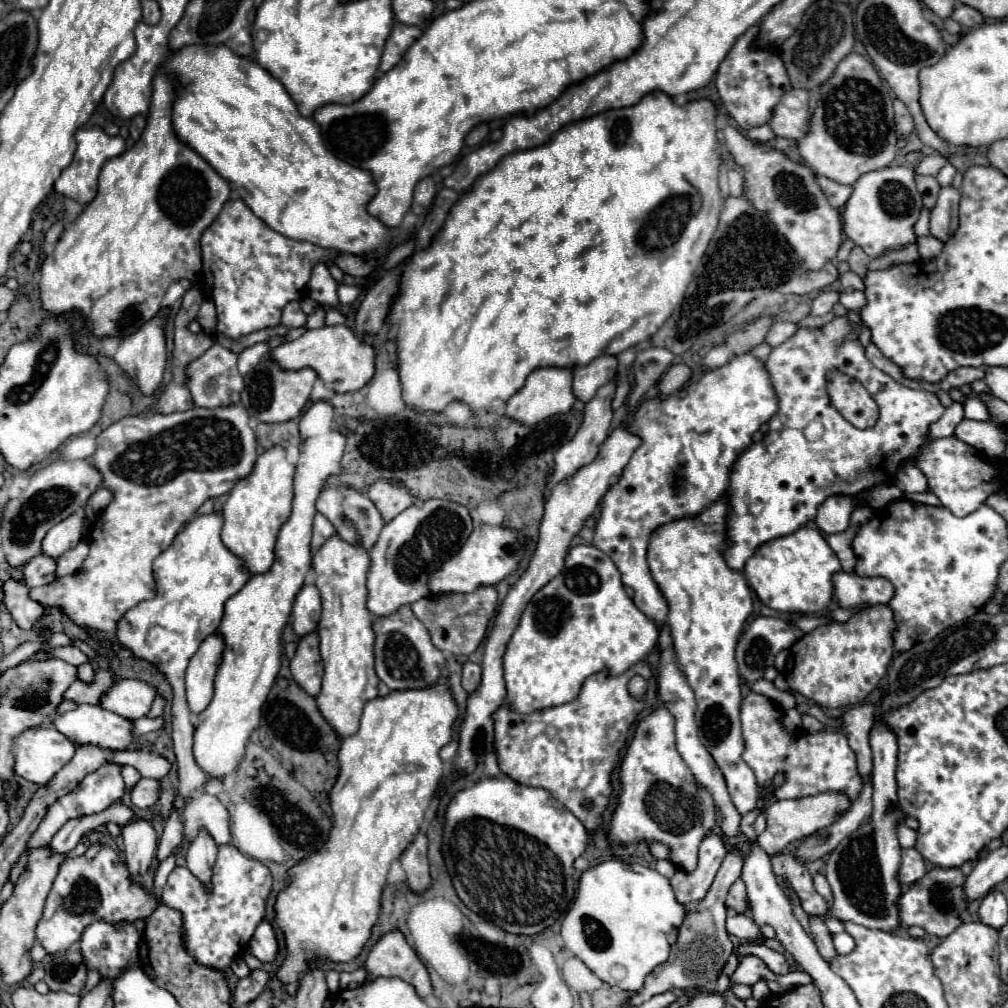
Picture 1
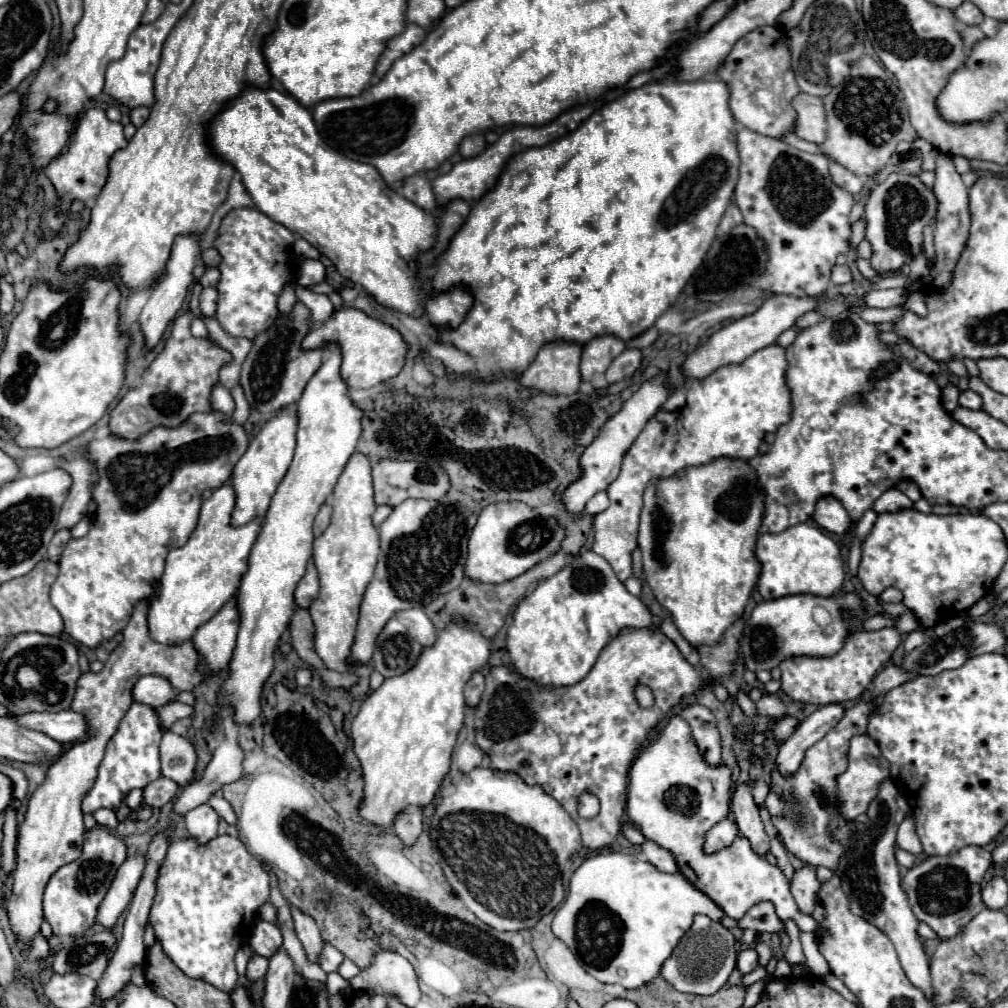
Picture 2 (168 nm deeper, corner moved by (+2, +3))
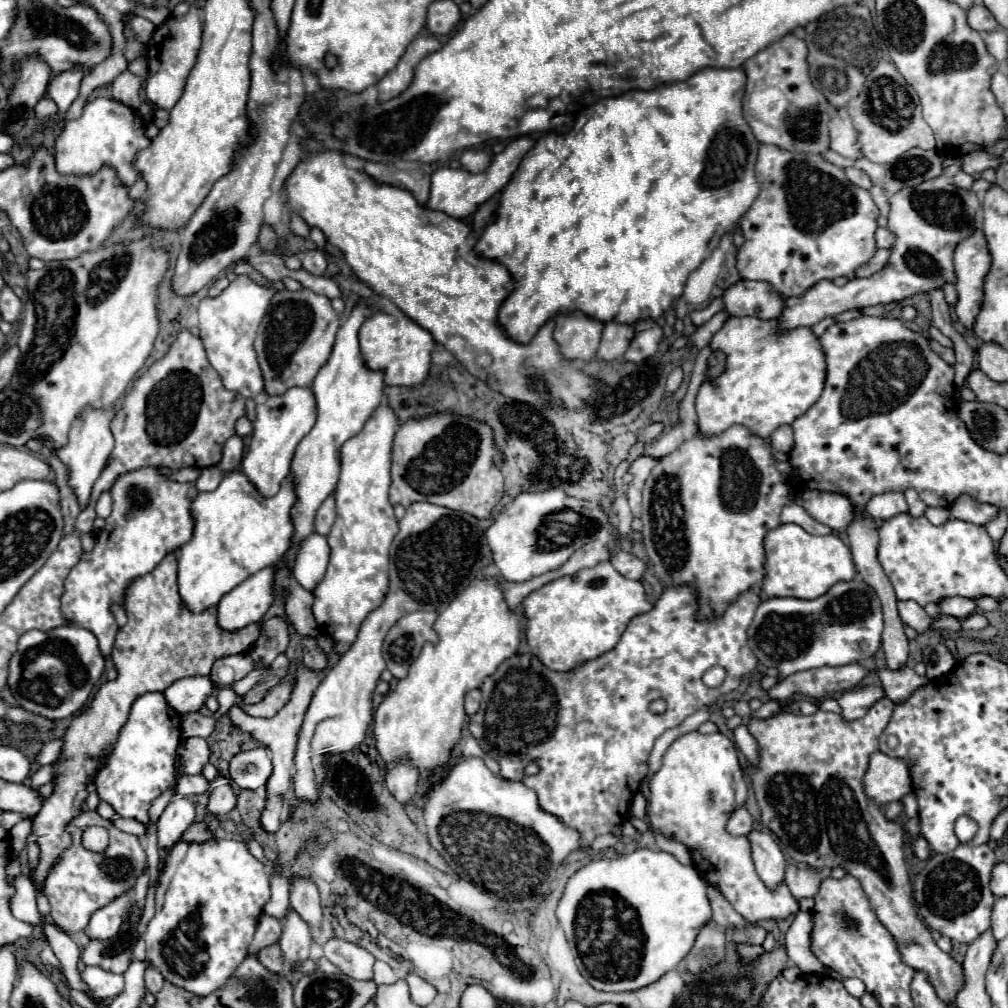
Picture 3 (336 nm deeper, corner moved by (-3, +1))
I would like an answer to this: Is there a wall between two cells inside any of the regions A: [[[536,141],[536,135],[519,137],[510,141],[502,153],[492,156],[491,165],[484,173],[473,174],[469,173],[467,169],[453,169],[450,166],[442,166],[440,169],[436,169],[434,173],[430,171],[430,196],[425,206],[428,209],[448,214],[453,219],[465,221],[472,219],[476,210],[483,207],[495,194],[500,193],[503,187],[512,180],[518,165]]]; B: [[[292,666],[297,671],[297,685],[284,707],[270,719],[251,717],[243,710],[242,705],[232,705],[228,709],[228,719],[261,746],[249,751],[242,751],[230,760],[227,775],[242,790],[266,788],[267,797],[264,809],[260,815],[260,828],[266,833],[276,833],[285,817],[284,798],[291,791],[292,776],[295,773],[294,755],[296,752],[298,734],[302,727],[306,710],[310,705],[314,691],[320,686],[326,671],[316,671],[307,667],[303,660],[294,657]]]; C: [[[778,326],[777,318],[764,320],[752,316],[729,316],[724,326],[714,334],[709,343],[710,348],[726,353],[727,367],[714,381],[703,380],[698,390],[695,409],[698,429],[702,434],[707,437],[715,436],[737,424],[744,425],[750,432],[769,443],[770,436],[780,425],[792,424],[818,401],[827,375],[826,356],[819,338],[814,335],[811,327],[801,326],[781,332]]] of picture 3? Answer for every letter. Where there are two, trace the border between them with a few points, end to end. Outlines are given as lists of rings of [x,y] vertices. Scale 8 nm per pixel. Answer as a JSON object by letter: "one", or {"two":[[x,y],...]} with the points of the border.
{"A":"one","B":{"two":[[261,746],[263,745],[268,750],[272,764],[271,773],[265,782],[265,787]]},"C":"one"}

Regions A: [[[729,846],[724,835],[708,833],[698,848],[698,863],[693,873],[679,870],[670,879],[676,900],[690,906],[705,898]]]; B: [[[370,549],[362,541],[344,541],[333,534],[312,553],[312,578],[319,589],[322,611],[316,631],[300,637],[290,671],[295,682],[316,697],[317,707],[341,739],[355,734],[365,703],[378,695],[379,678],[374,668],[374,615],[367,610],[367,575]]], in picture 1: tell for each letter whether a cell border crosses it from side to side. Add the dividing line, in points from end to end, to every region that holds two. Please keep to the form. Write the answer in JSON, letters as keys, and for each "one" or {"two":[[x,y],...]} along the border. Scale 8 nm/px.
{"A":"one","B":{"two":[[316,631],[318,650],[323,666],[321,687],[316,697]]}}

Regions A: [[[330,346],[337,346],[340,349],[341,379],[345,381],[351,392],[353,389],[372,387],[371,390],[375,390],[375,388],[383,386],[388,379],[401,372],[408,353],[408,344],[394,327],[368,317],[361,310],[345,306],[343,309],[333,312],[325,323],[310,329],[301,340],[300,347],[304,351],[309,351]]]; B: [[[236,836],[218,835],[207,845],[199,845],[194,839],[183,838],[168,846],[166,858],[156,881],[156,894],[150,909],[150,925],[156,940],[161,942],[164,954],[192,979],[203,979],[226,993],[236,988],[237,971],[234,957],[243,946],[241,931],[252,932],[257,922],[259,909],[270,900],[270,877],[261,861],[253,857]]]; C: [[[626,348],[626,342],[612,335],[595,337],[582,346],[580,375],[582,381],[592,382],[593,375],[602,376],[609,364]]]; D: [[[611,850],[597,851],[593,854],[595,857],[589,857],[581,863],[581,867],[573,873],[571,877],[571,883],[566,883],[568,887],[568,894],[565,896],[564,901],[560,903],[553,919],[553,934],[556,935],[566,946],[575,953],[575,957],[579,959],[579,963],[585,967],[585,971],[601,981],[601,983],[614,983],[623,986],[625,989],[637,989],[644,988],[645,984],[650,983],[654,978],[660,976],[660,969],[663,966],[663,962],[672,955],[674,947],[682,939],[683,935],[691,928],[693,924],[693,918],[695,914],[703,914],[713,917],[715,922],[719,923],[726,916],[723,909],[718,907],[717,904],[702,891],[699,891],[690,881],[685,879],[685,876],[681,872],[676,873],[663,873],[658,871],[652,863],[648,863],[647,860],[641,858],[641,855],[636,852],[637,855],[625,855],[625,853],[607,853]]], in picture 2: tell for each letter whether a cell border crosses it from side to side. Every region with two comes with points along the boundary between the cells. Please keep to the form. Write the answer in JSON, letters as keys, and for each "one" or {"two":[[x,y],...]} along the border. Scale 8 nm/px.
{"A":"one","B":"one","C":"one","D":"one"}

